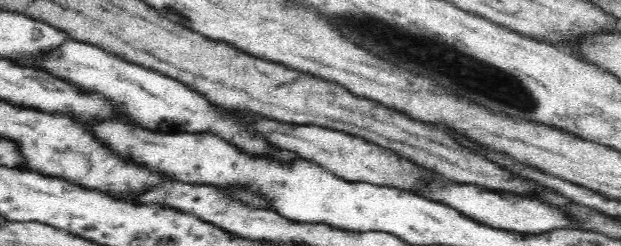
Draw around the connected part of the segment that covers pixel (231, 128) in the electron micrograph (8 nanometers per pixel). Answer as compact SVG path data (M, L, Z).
M70 39L55 51L43 57L30 57L21 62L22 66L47 70L50 74L73 82L86 92L97 92L108 99L122 115L132 119L141 128L157 133L212 132L236 145L244 153L256 157L272 157L284 163L297 160L296 154L286 150L270 148L263 138L251 134L242 121L229 118L224 109L211 105L202 95L185 84L171 79L154 69L122 60L101 48Z

